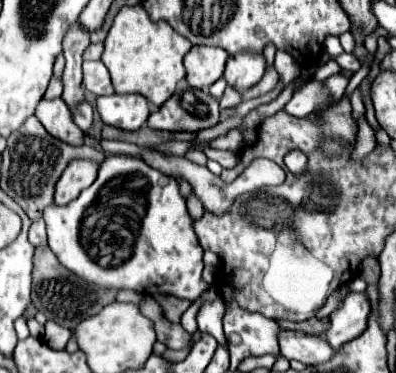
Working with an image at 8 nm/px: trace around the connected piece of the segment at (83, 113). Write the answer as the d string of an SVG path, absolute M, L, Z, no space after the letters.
M81 101L81 105L77 105L75 109L71 109L71 115L73 115L73 121L79 129L87 131L93 123L93 107L87 103L87 101Z

